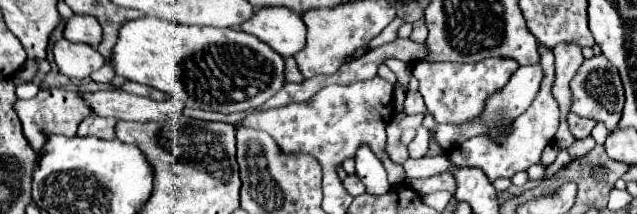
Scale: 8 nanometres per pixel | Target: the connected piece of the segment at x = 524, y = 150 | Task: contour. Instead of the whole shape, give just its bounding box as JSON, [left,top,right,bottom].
[449,45,559,181]

